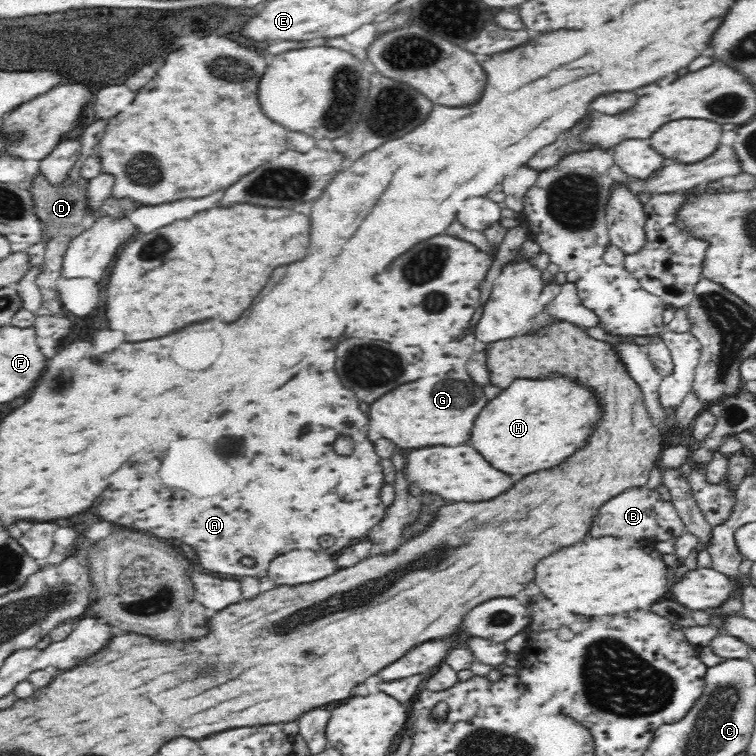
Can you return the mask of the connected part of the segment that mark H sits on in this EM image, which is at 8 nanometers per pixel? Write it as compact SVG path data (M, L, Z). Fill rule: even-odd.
M553 372L545 377L518 377L478 414L470 442L482 456L486 456L486 460L490 460L490 464L494 464L494 468L508 474L528 476L538 470L560 466L566 458L581 451L604 421L604 416L598 391L568 375Z

